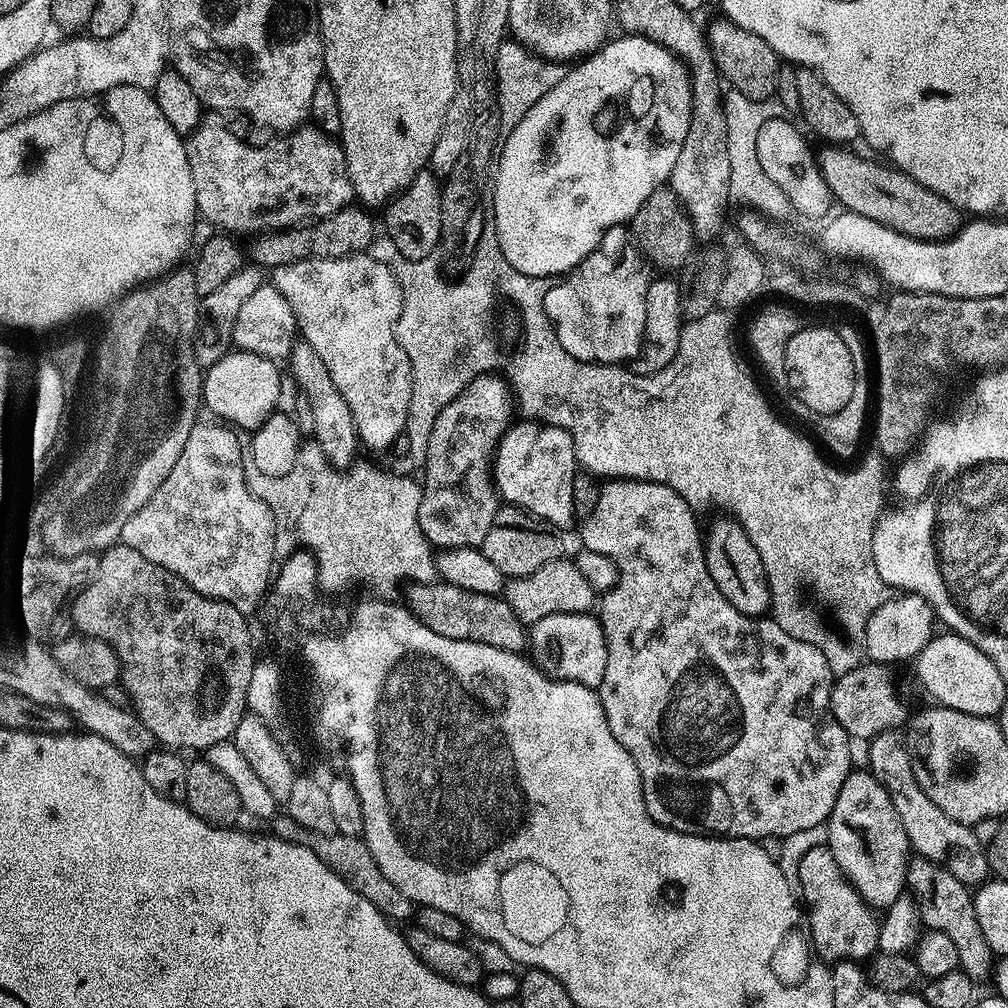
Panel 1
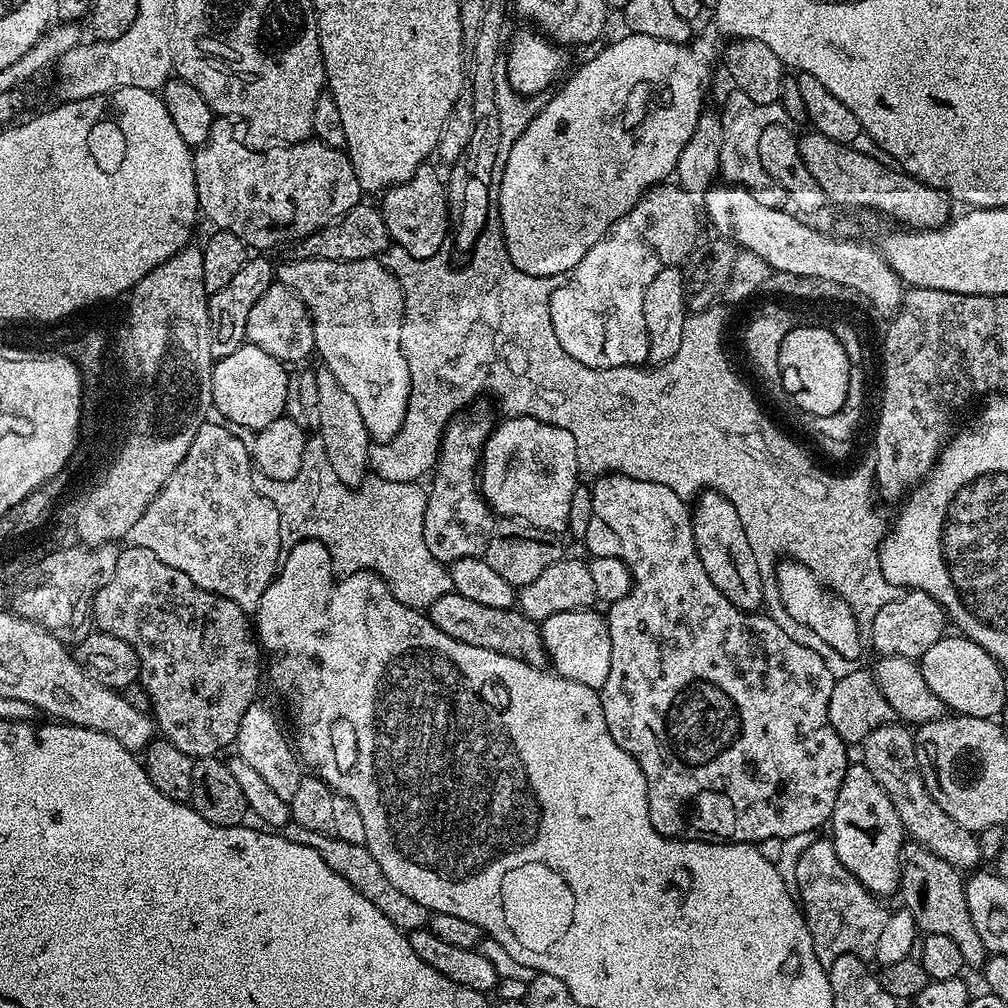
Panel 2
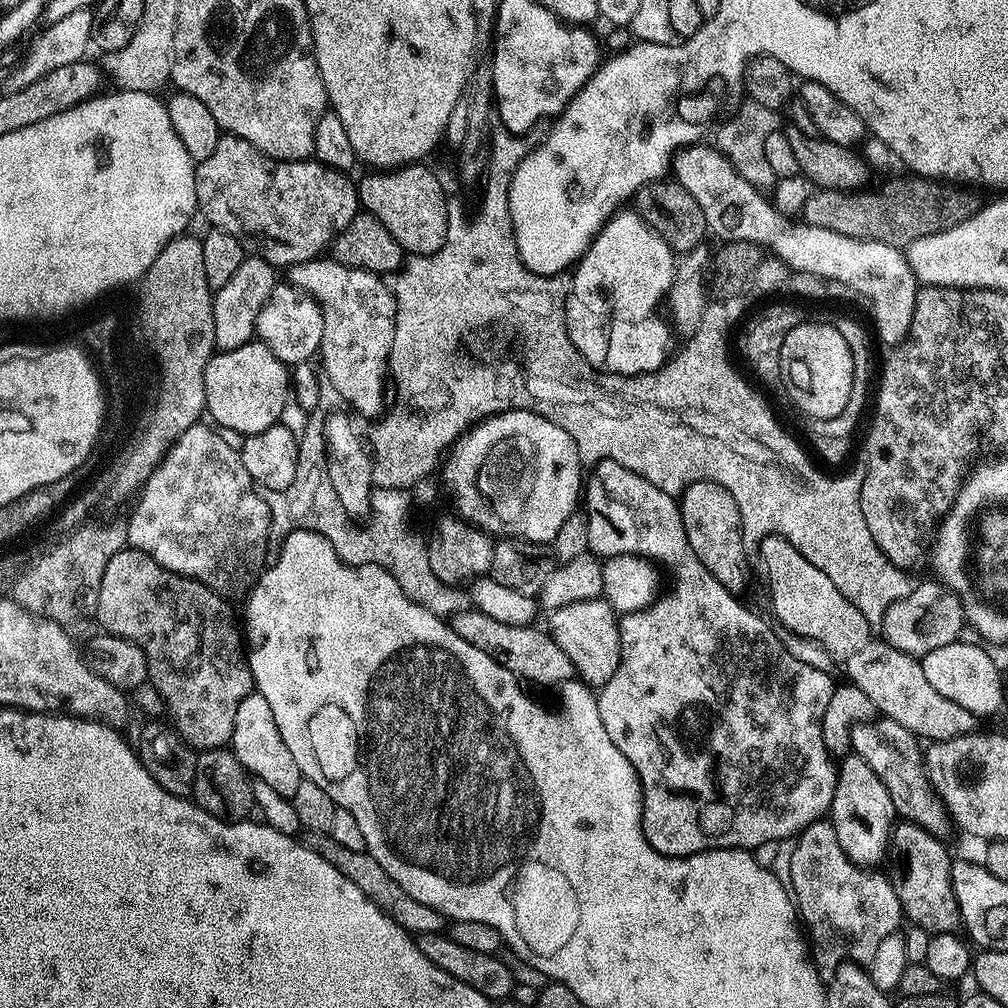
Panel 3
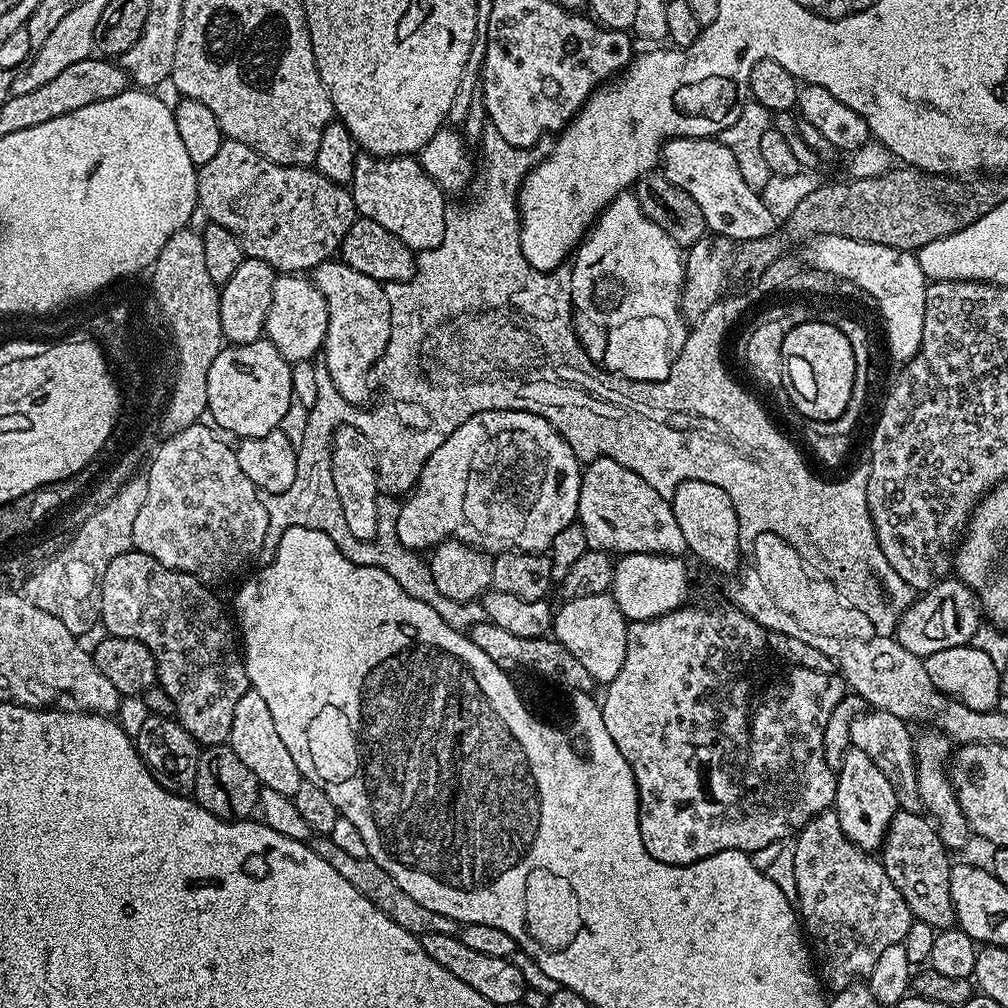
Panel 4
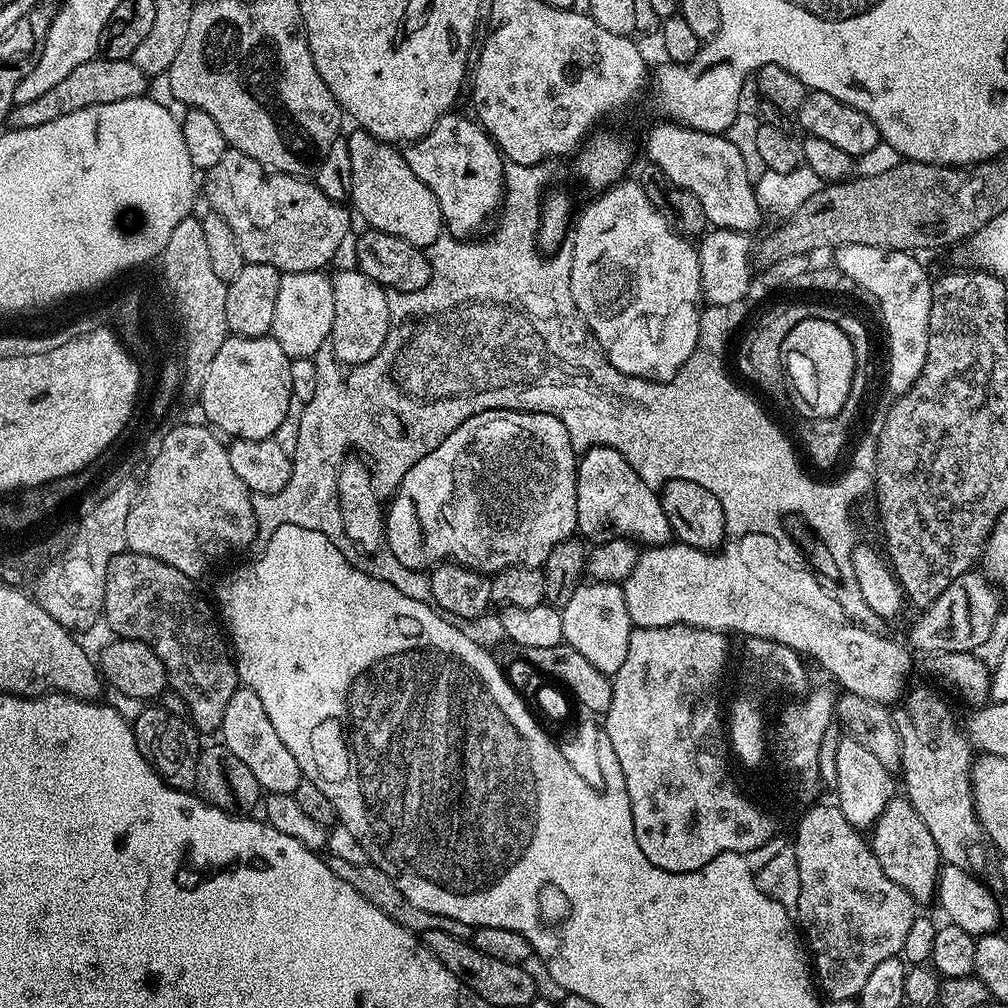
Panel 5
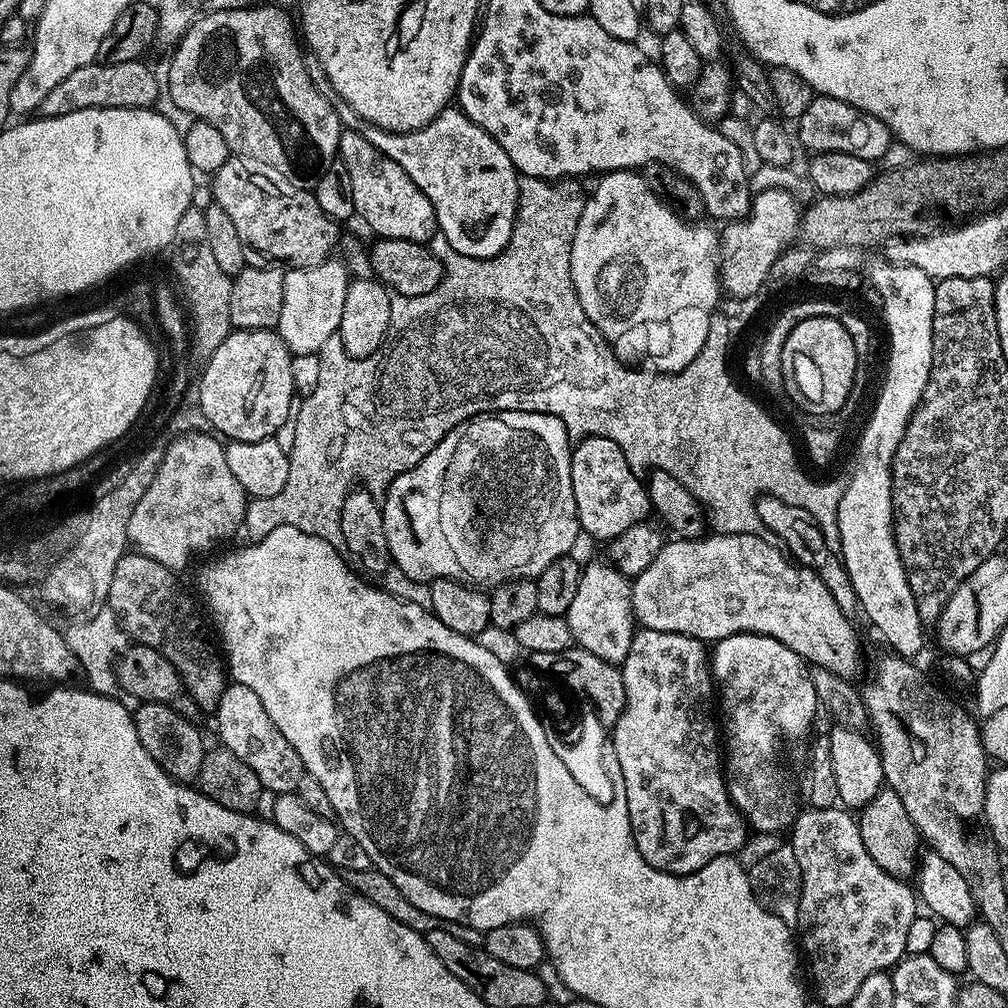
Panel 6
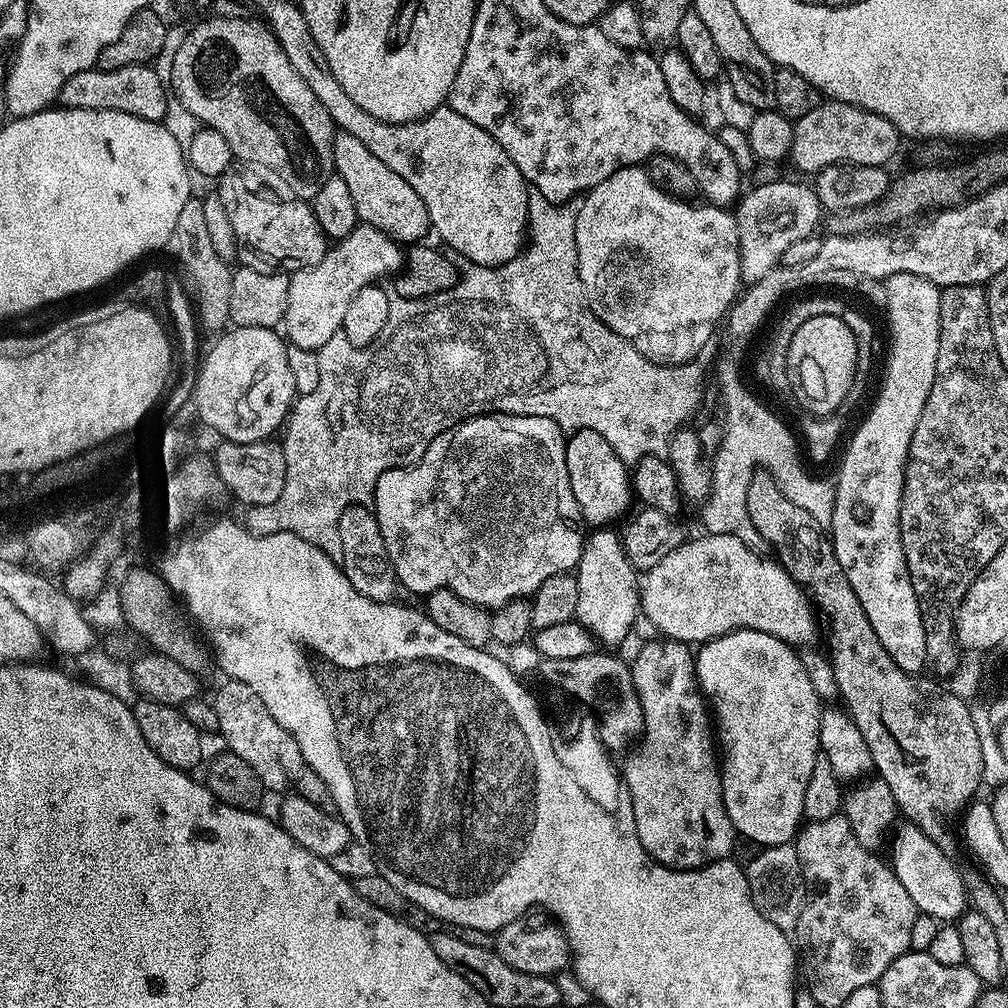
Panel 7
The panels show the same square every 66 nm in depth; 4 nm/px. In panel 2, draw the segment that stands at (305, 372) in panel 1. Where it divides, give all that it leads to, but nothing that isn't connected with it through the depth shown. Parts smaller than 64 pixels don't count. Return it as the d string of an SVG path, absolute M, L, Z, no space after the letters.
M317 367L314 373L318 388L318 404L314 411L316 424L320 427L318 440L324 447L326 458L330 458L331 471L338 474L340 481L349 486L359 485L370 468L370 437L362 416L358 414L358 406L354 406L350 394L338 386L334 374L330 374L328 368Z

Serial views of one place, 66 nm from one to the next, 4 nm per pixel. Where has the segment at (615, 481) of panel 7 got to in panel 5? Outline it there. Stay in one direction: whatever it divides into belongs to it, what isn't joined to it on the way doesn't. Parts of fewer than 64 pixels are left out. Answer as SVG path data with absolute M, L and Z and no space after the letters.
M610 446L591 448L579 457L576 465L576 526L579 535L588 542L623 538L644 546L659 546L673 539L672 527L662 510L659 495L649 484L642 482L630 462Z

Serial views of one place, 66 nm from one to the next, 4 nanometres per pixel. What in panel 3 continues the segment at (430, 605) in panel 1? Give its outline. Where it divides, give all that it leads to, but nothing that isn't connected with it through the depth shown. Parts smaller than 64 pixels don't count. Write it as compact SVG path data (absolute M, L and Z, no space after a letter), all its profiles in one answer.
M460 610L451 617L450 626L458 638L470 642L470 646L478 646L486 654L490 654L506 670L510 670L521 681L529 680L532 684L553 684L559 686L576 676L576 667L566 658L562 646L554 642L554 638L544 629L537 626L510 626L506 622L498 622L490 618L490 614L482 614L475 610Z

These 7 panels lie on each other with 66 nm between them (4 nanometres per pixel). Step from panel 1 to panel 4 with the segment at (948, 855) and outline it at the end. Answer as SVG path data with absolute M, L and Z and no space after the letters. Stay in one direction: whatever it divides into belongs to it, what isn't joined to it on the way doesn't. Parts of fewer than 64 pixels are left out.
M865 710L850 726L851 747L862 750L862 754L886 774L887 781L894 788L896 803L903 811L921 811L920 795L918 794L918 770L916 769L916 745L914 732L902 718L894 718L894 714L886 714L875 710Z

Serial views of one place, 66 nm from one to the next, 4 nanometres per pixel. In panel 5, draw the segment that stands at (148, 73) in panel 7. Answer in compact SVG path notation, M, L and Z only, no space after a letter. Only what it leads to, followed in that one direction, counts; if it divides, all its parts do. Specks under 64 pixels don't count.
M97 58L82 62L62 82L49 90L47 94L41 94L39 98L34 98L30 102L17 104L8 113L7 123L12 128L33 128L34 126L46 126L46 122L54 122L54 118L66 118L66 114L74 114L74 110L86 110L86 106L102 106L106 102L122 102L126 98L138 98L148 91L150 78L142 70L138 70L136 63L131 60L105 60Z

